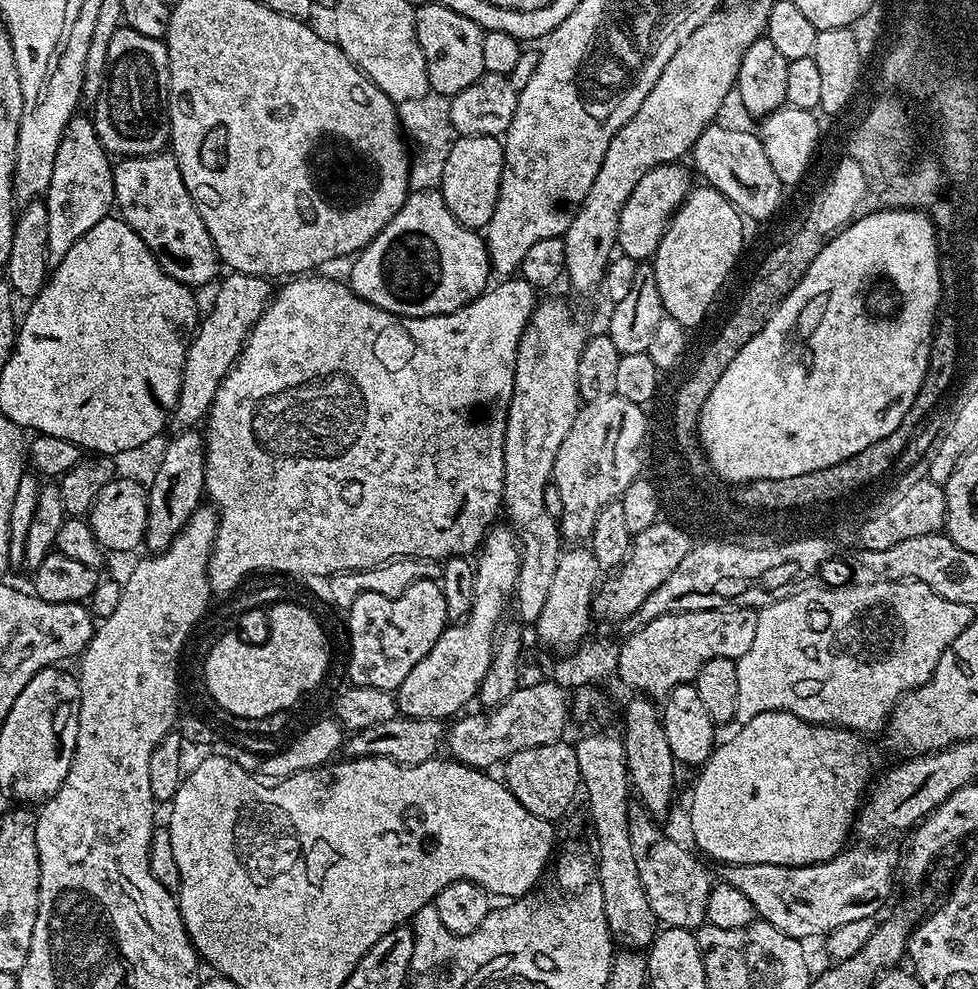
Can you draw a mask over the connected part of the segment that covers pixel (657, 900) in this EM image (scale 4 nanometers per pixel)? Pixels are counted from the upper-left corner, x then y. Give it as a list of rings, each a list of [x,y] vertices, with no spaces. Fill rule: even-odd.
[[[638,802],[629,803],[630,846],[634,846],[634,863],[638,866],[638,878],[642,878],[642,890],[646,890],[646,902],[650,902],[650,910],[654,910],[657,921],[661,925],[695,930],[706,921],[706,898],[710,896],[712,878],[704,866],[705,861],[695,851],[687,852],[682,845],[675,844],[660,827],[661,825],[653,820],[650,813]]]

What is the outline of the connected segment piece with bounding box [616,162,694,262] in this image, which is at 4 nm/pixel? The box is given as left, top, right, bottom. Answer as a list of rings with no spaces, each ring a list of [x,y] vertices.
[[[680,162],[659,164],[654,170],[642,174],[642,182],[638,182],[630,198],[626,198],[622,206],[622,214],[618,218],[618,234],[616,235],[619,251],[623,255],[637,262],[644,262],[655,257],[656,247],[664,237],[665,228],[668,227],[672,216],[680,209],[680,204],[694,187],[693,173],[687,167],[684,169],[682,165],[683,163]]]

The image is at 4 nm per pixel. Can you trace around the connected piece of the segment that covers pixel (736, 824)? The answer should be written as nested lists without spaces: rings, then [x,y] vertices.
[[[783,710],[763,712],[758,718],[750,718],[750,722],[740,724],[737,732],[728,741],[717,743],[712,750],[712,756],[699,769],[700,777],[692,788],[692,836],[696,839],[695,847],[709,861],[720,860],[721,865],[725,864],[747,864],[749,866],[758,862],[770,862],[778,866],[802,866],[803,864],[821,864],[830,858],[834,858],[839,852],[845,851],[849,843],[848,832],[853,831],[861,803],[870,787],[873,779],[872,756],[868,748],[863,744],[861,737],[855,731],[833,726],[830,724],[810,724],[807,720],[798,718]]]

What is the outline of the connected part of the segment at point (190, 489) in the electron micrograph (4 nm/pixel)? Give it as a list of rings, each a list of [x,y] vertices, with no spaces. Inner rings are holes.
[[[180,430],[165,446],[162,464],[154,482],[146,488],[148,494],[148,517],[144,544],[149,553],[165,551],[174,538],[188,524],[205,499],[204,491],[204,438],[196,430]]]

